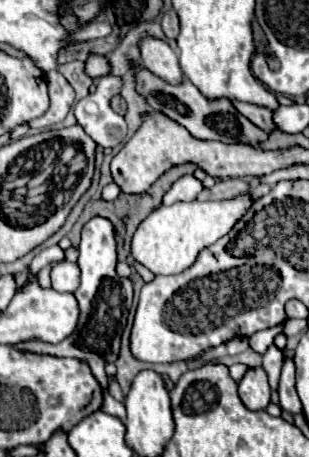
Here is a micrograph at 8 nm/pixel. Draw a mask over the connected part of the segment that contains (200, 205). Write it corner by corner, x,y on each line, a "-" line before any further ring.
238,194
230,200
194,200
160,206
138,226
132,240
132,256
154,274
180,274
194,264
202,248
208,248
226,236
226,232
230,232
230,228
234,228
234,224
246,214
250,204
254,204
250,194

